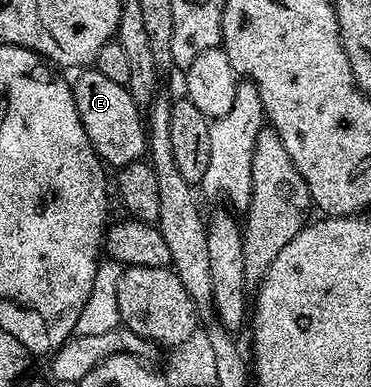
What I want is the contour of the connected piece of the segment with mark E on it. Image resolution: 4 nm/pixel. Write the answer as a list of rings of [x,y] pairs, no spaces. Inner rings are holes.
[[[94,67],[77,72],[75,77],[76,81],[73,80],[71,86],[74,103],[78,107],[78,119],[82,119],[82,127],[86,127],[86,135],[100,160],[108,167],[141,160],[148,147],[146,121],[141,106],[134,103],[128,86],[113,83]]]

